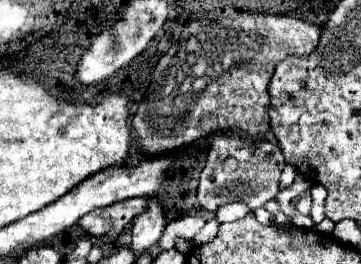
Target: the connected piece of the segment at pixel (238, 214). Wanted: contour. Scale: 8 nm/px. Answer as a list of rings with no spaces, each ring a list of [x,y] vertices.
[[[231,203],[231,205],[223,205],[217,211],[217,217],[221,221],[235,221],[235,219],[243,219],[249,213],[247,203]]]

